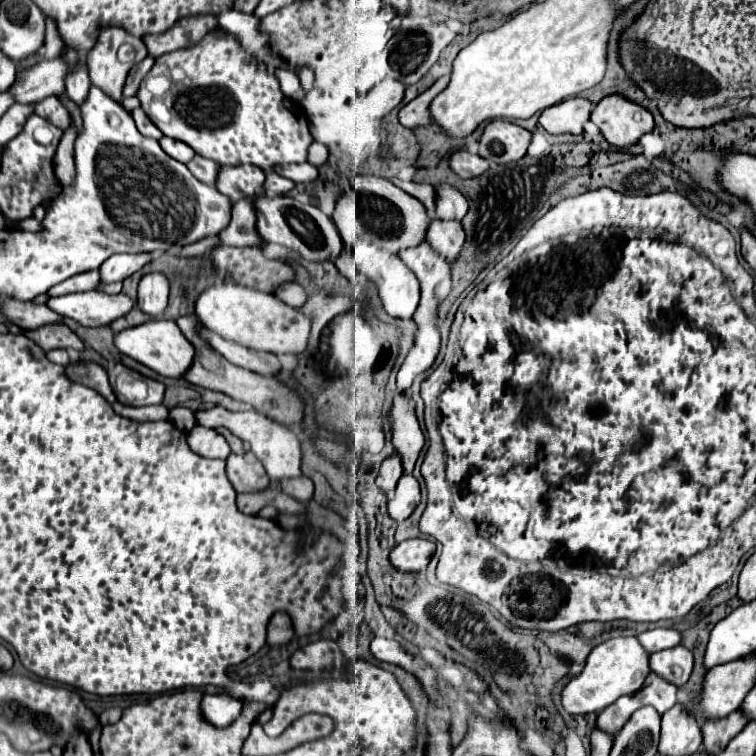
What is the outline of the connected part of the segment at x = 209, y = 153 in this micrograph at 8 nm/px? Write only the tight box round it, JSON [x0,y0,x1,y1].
[136,32,313,170]

